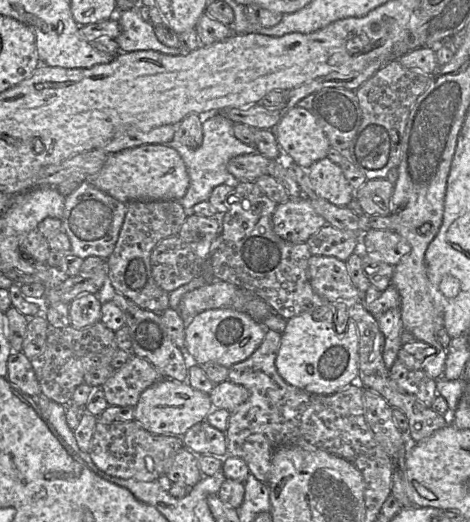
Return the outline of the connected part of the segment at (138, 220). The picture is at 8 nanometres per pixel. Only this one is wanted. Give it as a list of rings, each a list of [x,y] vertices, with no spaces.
[[[135,200],[128,203],[115,248],[107,259],[108,279],[112,290],[134,302],[141,309],[161,314],[169,308],[169,295],[161,290],[152,276],[151,254],[163,239],[178,235],[188,214],[176,200]]]

